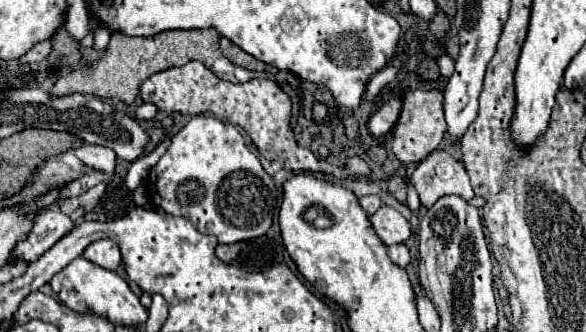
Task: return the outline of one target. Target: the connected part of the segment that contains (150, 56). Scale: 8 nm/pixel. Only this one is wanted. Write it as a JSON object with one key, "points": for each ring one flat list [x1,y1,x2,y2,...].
{"points":[[214,28,206,30,166,30,152,38,130,38,124,34,114,34,104,56,94,64,80,64,76,70,84,70,84,94,98,98,120,98,126,104,132,104,138,96,140,84,160,72,174,66,184,66,190,60,202,62,206,68,212,68,214,60,220,56,218,48,220,34]]}

